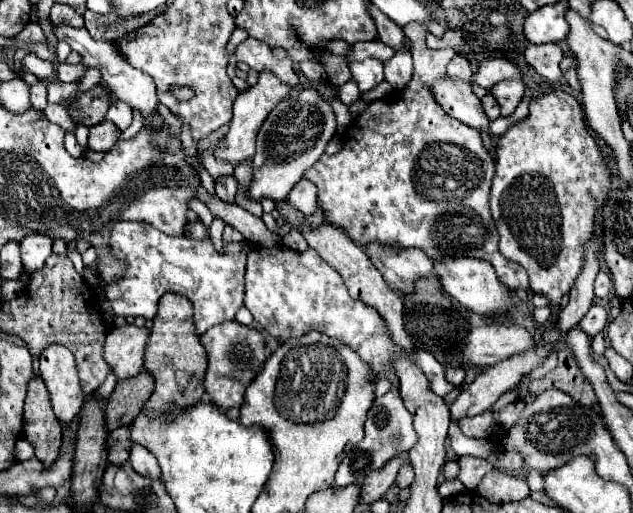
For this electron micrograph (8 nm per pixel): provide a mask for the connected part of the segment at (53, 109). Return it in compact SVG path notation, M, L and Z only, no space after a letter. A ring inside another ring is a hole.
M49 103L47 107L45 107L45 115L53 121L53 123L57 123L59 127L63 127L65 131L73 131L77 125L73 123L73 119L71 119L71 115L67 113L67 107L63 107L63 105L53 105L53 103Z

